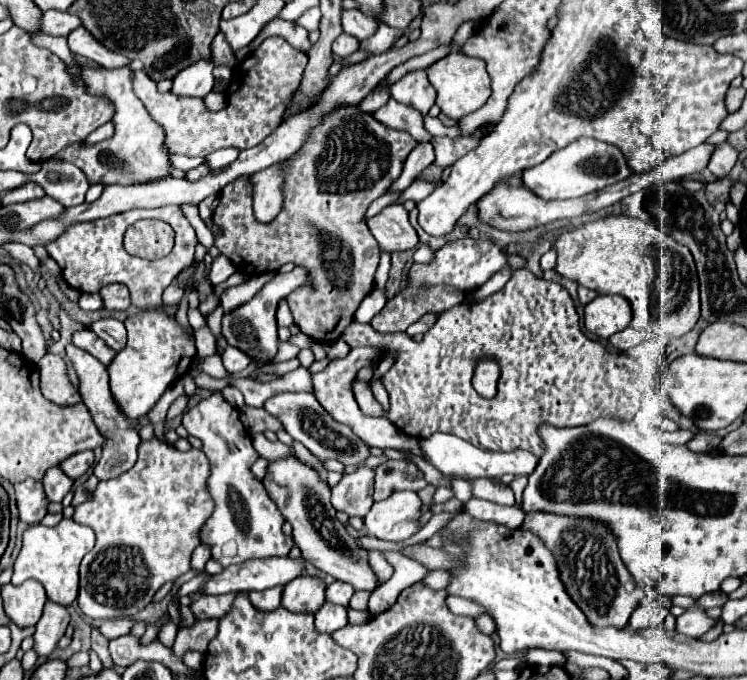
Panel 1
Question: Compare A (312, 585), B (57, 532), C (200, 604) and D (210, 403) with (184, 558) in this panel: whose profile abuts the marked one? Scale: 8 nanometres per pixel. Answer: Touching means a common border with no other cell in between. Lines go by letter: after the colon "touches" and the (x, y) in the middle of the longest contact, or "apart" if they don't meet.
A: apart
B: touches (86, 554)
C: apart
D: touches (209, 492)

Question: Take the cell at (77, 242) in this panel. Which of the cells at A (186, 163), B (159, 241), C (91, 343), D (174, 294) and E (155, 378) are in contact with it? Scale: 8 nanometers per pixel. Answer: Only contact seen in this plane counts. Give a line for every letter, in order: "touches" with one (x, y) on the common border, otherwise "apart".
A: apart
B: touches (145, 257)
C: apart
D: touches (164, 290)
E: touches (150, 308)

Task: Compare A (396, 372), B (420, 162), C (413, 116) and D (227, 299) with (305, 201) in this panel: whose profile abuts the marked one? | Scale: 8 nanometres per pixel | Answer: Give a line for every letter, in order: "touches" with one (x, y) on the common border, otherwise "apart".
A: touches (346, 328)
B: touches (403, 167)
C: touches (394, 128)
D: touches (263, 272)

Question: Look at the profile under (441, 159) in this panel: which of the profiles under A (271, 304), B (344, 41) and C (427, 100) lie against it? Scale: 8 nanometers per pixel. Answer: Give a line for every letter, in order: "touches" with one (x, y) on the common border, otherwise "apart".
A: apart
B: apart
C: apart

